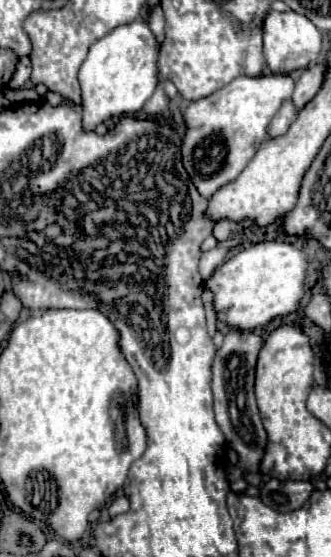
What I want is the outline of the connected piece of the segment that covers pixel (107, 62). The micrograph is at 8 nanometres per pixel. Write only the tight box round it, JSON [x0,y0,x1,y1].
[79,17,161,129]

